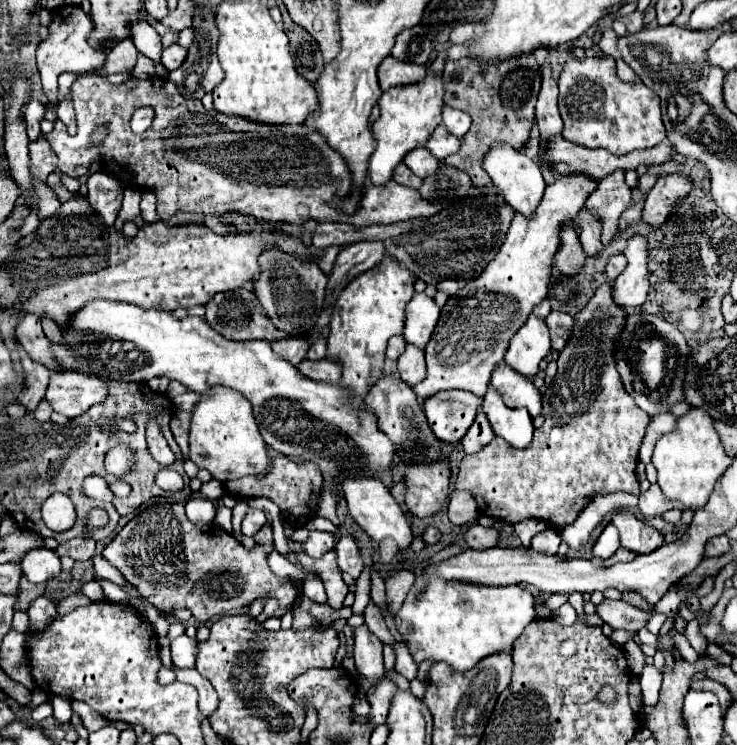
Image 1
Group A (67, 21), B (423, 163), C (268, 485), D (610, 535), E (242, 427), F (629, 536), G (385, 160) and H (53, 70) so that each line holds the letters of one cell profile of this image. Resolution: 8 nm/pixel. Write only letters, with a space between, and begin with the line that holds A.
A H
B
C
D
E
F
G

